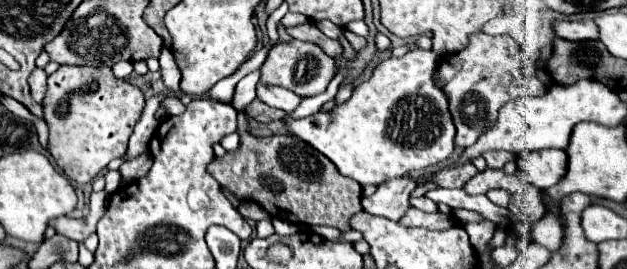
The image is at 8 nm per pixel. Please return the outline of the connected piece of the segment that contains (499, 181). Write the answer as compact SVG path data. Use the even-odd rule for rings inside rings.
M486 169L480 175L474 175L466 185L464 191L470 195L488 193L490 189L504 189L508 193L516 193L520 187L520 179L514 175L506 175L502 169Z

